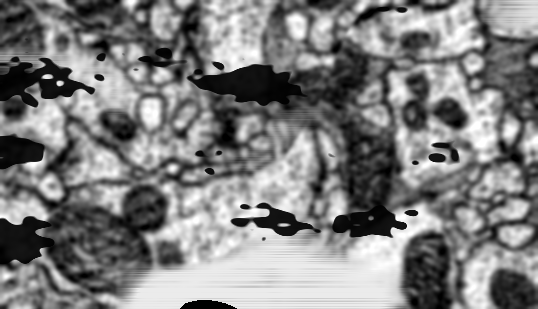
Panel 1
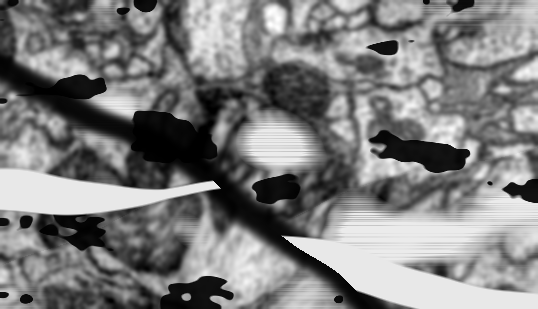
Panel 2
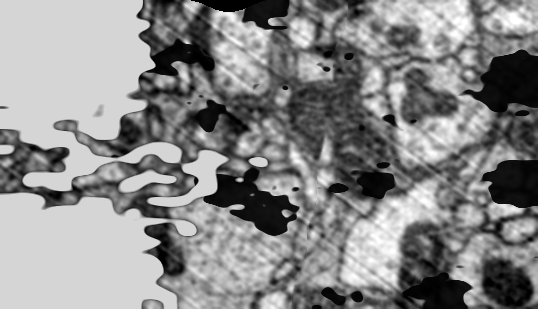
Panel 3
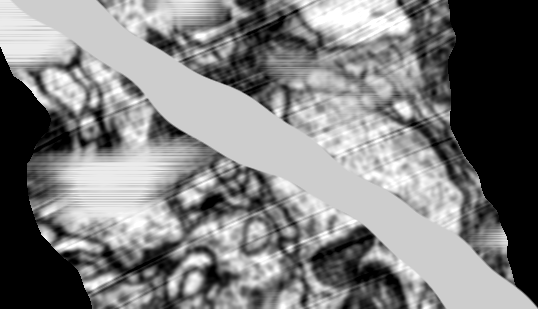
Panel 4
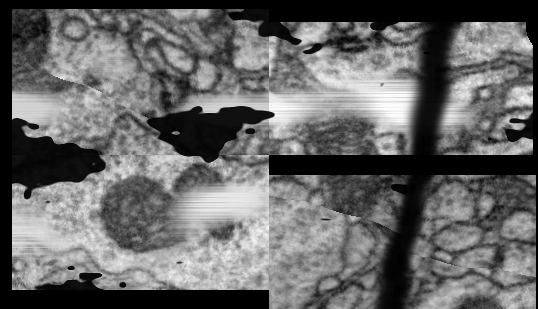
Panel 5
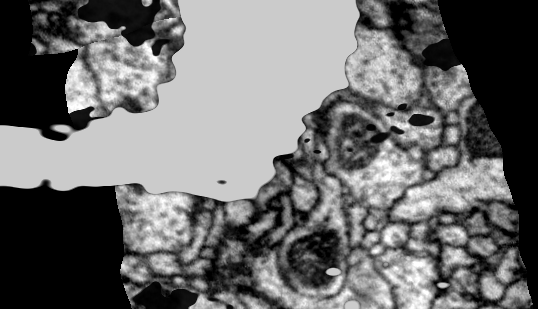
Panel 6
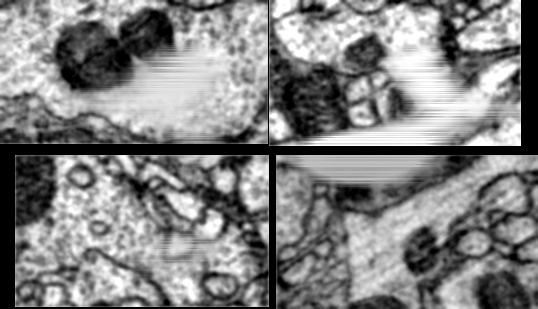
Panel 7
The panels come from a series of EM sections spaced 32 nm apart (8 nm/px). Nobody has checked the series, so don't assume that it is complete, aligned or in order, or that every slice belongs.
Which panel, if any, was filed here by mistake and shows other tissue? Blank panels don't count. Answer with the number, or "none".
6

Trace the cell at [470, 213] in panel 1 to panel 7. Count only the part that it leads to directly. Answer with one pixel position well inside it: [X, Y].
[478, 243]

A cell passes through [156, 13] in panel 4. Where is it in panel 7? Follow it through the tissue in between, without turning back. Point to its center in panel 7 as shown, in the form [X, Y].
[402, 38]

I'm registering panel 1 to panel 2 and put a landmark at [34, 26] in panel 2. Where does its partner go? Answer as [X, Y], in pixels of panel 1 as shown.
[59, 25]

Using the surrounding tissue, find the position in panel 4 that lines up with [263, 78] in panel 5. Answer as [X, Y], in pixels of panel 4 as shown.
[181, 214]

